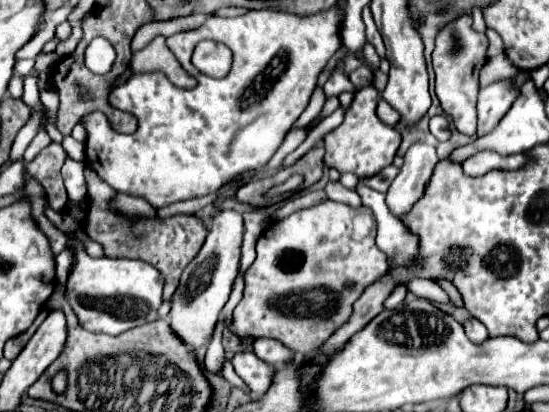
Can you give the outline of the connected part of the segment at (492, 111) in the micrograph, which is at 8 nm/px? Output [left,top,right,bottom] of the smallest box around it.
[478,82,518,136]

